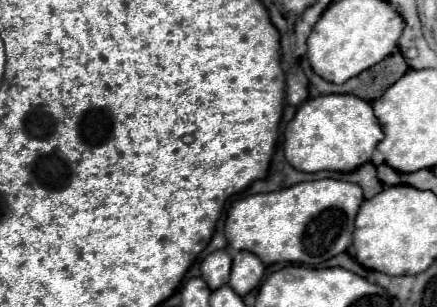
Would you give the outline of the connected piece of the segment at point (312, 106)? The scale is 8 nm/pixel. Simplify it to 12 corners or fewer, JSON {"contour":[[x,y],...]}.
{"contour":[[319,95],[285,127],[299,171],[355,171],[383,139],[371,103]]}

